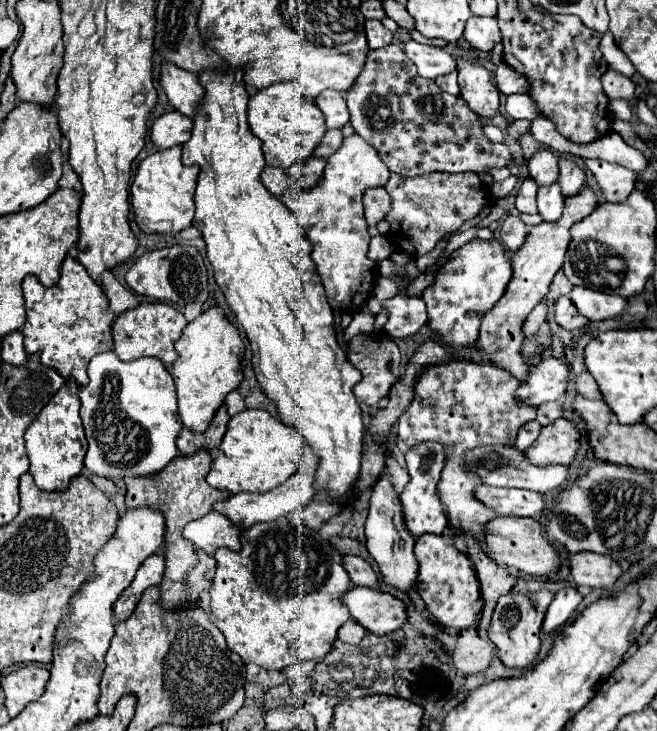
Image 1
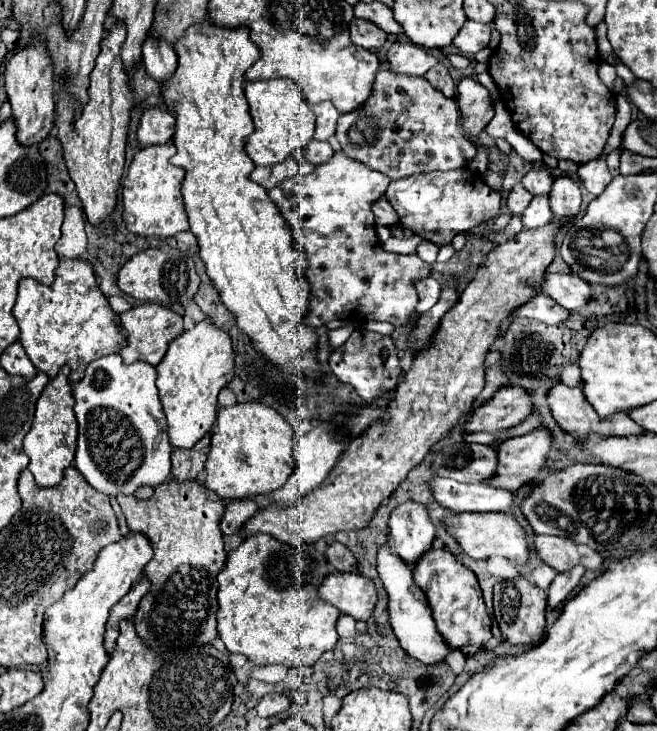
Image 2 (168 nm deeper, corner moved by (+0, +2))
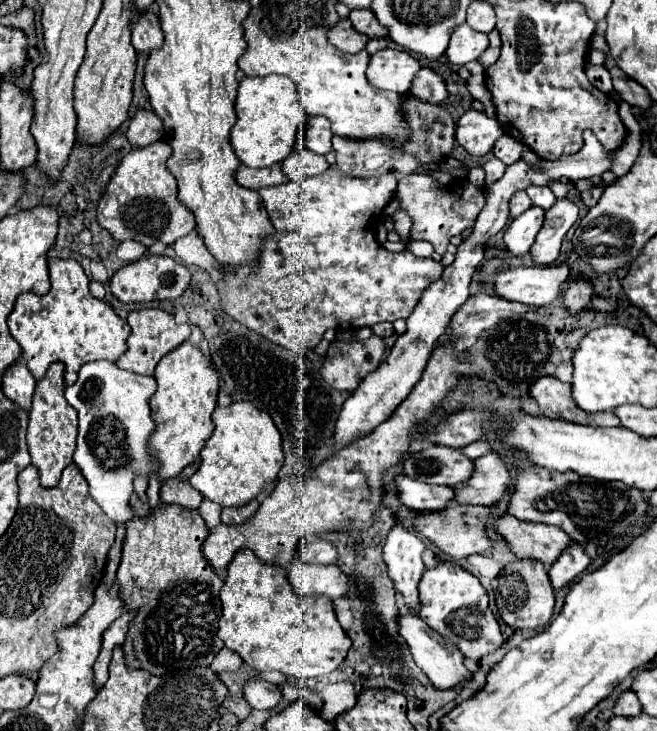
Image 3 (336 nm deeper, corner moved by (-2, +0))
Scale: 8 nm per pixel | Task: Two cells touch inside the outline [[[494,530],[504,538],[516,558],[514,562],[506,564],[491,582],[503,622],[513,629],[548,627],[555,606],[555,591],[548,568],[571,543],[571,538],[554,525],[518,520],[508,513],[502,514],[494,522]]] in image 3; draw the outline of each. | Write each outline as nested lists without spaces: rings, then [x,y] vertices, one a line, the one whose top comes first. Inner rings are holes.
[[[508,513],[502,514],[494,522],[494,530],[504,538],[516,559],[539,560],[547,568],[571,543],[571,538],[561,528],[518,520]]]
[[[516,559],[502,568],[491,582],[496,606],[505,624],[513,629],[548,627],[554,610],[555,591],[549,577],[549,569],[534,559]]]

